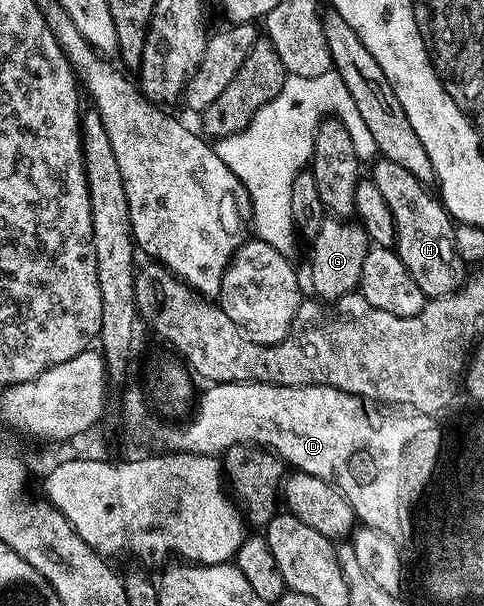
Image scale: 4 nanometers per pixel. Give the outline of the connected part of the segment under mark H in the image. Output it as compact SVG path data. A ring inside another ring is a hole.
M376 160L376 165L369 172L370 181L377 185L385 199L395 224L394 250L401 263L413 275L417 287L421 287L424 298L444 297L456 293L465 280L465 263L455 250L456 222L453 220L442 200L431 193L424 182L418 181L405 167L392 161Z

